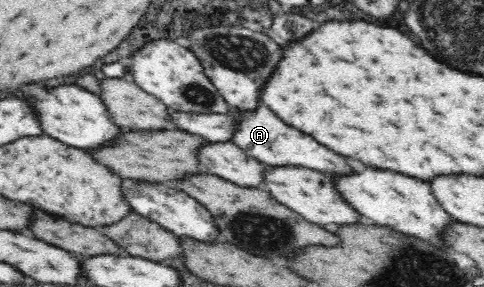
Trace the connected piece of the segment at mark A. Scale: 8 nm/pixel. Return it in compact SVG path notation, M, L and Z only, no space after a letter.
M261 106L255 112L247 112L247 118L245 118L243 112L241 112L241 115L243 115L243 122L237 124L237 134L235 134L232 142L243 149L248 156L255 156L257 160L267 162L271 166L303 166L303 168L327 172L331 176L355 174L355 168L351 166L351 162L345 156L341 156L341 154L329 150L327 146L319 144L309 134L285 124L269 108Z

